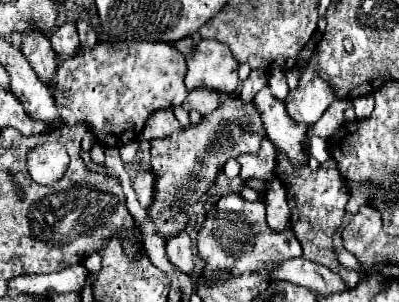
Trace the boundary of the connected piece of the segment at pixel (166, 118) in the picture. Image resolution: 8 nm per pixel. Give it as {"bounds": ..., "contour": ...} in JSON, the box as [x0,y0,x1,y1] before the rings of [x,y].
{"bounds":[139,110,179,140],"contour":[[[159,110],[155,112],[149,120],[147,120],[147,126],[143,130],[143,134],[139,136],[141,140],[153,140],[153,138],[163,138],[175,130],[179,130],[179,122],[177,118],[173,116],[173,110]]]}

